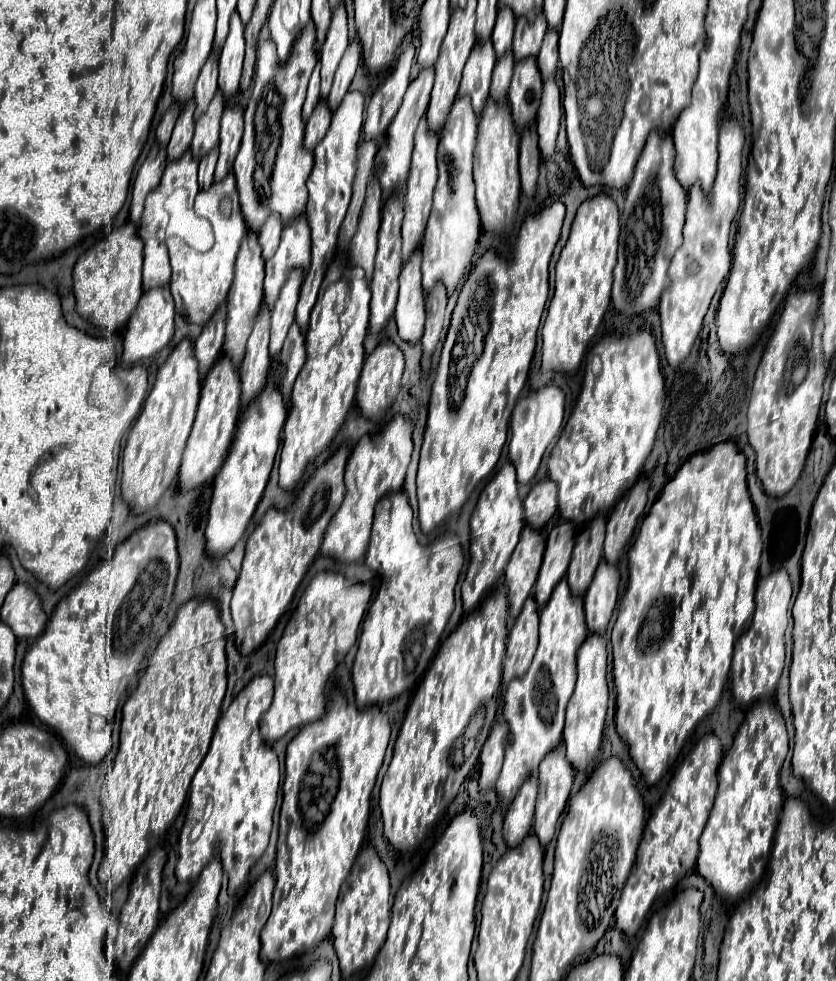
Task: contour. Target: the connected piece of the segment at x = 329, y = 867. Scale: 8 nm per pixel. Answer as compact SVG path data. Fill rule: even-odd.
M334 693L330 697L330 701L326 703L324 717L320 717L318 721L314 721L314 723L306 725L304 729L300 729L300 733L290 741L290 745L286 749L286 777L284 777L284 785L282 785L284 799L282 799L282 811L280 811L280 837L278 837L276 867L274 867L274 873L276 873L276 887L274 887L274 899L272 899L274 905L272 905L270 919L264 925L262 935L260 935L260 941L262 941L262 953L260 955L262 955L264 961L280 961L280 959L284 959L288 955L294 955L298 951L310 951L322 939L326 939L330 935L330 927L334 923L334 907L336 907L336 899L338 899L338 889L344 883L344 879L348 877L350 867L352 867L352 863L354 863L354 859L358 855L358 849L360 849L364 833L366 833L368 815L370 815L370 793L372 793L372 787L376 783L376 775L378 775L378 771L382 767L388 739L390 739L390 723L388 723L386 713L382 713L380 709L376 711L376 715L372 711L350 711L344 695L342 693Z

